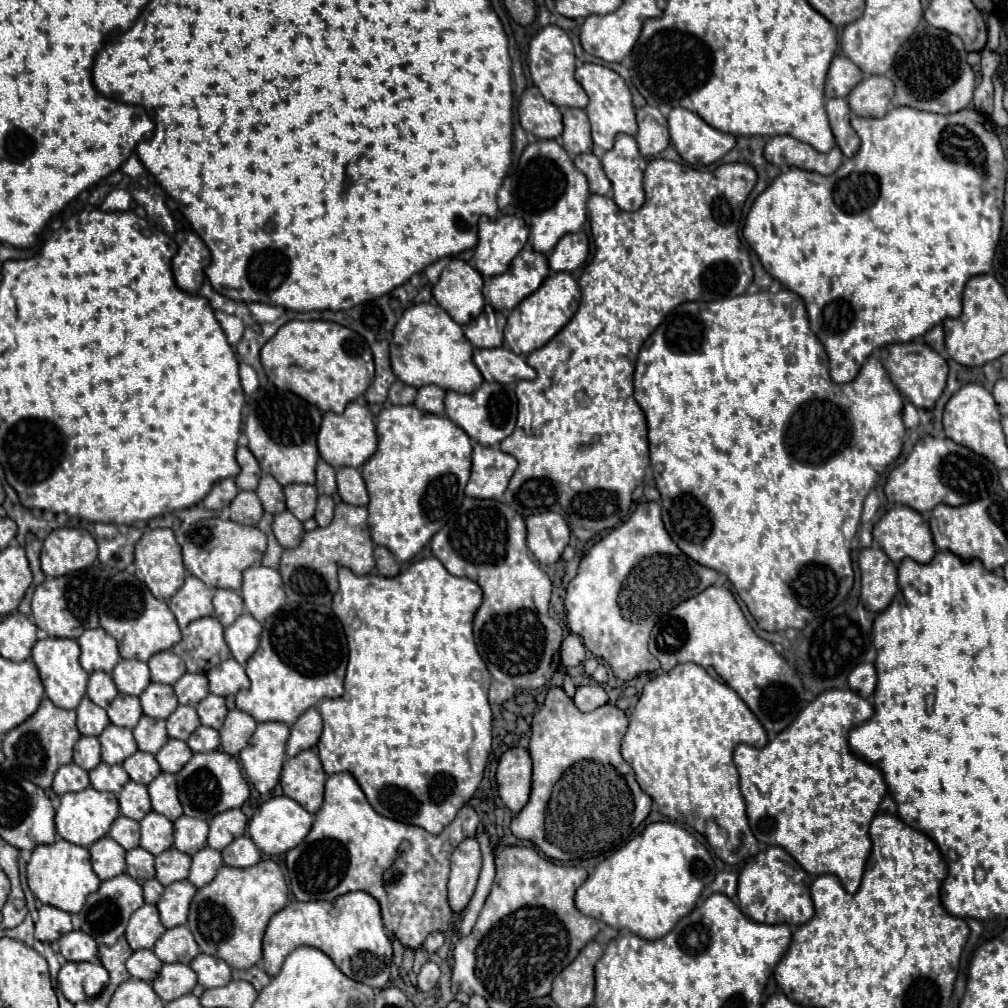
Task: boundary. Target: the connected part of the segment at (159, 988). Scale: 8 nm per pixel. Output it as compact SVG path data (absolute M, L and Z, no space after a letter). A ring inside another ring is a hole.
M164 964L160 974L152 980L154 992L164 1000L176 1000L196 986L196 974L188 964Z

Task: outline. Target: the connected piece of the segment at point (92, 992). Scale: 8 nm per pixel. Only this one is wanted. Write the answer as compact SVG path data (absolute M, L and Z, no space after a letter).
M66 962L58 974L58 986L70 1002L92 1000L108 984L108 970L98 962Z

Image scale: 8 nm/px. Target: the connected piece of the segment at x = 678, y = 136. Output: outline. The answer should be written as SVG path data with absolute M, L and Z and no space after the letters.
M682 106L672 108L668 130L678 154L694 168L720 160L736 142L732 134L712 128L696 112Z

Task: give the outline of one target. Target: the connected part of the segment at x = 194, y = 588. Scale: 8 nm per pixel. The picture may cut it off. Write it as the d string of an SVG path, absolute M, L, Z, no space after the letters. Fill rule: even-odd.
M186 576L184 584L178 588L178 592L168 600L170 610L174 612L178 626L184 628L190 622L212 616L212 590L198 580L196 576Z

